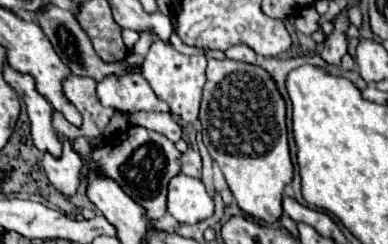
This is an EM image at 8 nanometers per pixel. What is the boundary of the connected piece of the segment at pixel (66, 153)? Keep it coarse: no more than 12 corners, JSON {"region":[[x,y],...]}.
{"region":[[63,142],[61,158],[45,154],[45,174],[65,198],[79,188],[83,160]]}

